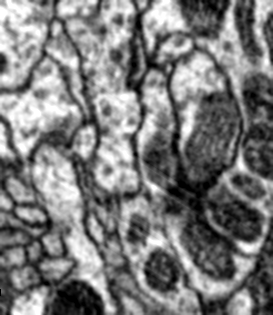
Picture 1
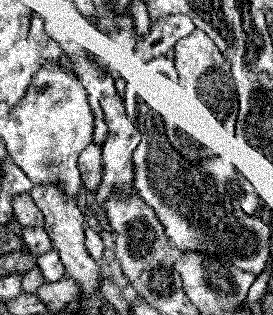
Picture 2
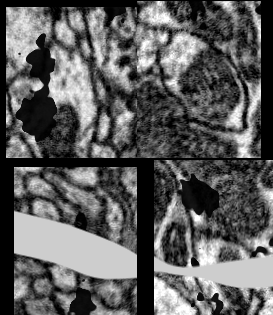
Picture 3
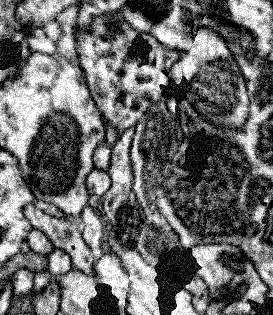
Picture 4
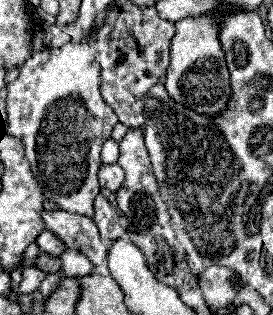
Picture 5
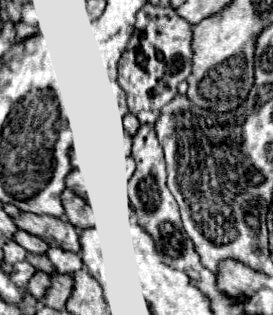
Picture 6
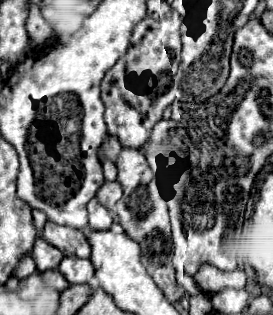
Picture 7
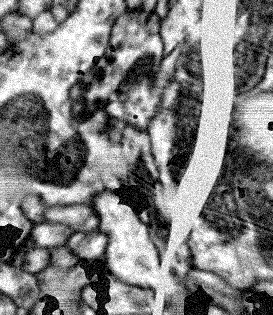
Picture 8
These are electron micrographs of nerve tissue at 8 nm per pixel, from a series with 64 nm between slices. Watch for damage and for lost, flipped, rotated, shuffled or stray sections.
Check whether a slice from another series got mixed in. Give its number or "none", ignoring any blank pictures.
none

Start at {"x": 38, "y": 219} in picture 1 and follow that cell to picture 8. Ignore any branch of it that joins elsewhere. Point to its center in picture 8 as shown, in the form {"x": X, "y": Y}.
{"x": 47, "y": 236}

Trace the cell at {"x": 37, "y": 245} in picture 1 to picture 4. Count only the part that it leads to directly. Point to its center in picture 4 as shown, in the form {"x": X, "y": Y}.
{"x": 42, "y": 280}

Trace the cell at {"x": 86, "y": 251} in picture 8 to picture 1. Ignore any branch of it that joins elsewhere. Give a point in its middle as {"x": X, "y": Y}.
{"x": 54, "y": 246}

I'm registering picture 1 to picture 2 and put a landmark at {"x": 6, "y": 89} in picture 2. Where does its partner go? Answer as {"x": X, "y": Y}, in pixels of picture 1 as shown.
{"x": 9, "y": 69}

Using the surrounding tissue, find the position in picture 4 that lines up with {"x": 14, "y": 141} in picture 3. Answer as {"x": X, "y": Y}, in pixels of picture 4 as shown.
{"x": 4, "y": 161}

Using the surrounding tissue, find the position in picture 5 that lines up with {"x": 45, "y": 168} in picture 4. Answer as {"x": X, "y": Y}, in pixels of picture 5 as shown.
{"x": 54, "y": 161}

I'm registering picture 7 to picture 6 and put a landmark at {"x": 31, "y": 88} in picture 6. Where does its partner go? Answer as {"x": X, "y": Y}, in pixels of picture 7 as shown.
{"x": 52, "y": 92}

